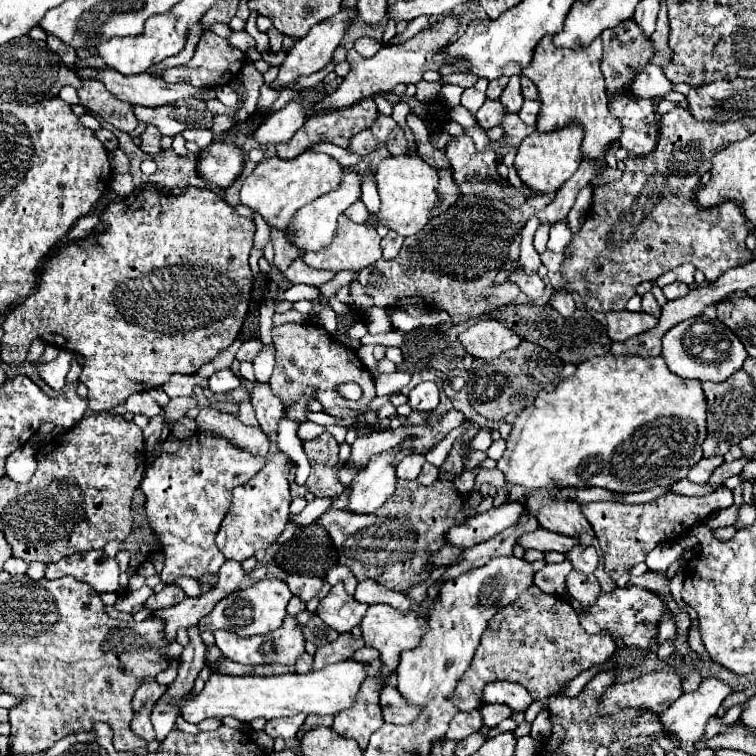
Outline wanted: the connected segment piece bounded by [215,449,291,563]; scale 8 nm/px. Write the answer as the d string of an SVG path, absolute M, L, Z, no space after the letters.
M271 449L269 451L269 465L257 473L249 483L237 487L233 491L233 509L227 513L225 523L217 533L217 547L225 555L225 559L233 559L243 563L245 559L253 557L259 549L269 549L277 537L283 533L287 519L289 519L289 479L285 473L285 453Z

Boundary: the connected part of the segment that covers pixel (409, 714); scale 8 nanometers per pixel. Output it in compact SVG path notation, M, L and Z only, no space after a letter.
M385 685L379 691L379 699L381 699L381 709L383 709L383 719L385 723L399 723L399 725L409 725L417 719L417 713L421 713L417 709L417 705L409 705L396 687Z

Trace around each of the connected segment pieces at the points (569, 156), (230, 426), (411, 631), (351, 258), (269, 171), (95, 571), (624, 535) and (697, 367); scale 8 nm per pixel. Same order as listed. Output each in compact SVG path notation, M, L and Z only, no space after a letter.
M569 123L563 129L541 133L533 131L523 139L515 157L515 169L525 185L529 185L535 193L551 193L561 189L561 185L577 171L581 163L581 143L585 137L585 129L579 123Z
M196 386L194 393L201 406L196 417L197 431L200 433L217 433L221 437L227 437L235 445L241 445L241 449L245 449L245 425L237 417L211 408L201 386Z
M435 581L435 583L427 589L423 601L413 603L407 611L393 609L391 605L385 605L385 603L369 605L369 609L367 609L367 613L365 613L363 621L361 621L361 631L363 631L361 637L365 639L365 645L379 649L381 661L385 663L383 677L389 677L389 673L395 671L395 665L397 665L397 661L399 661L399 655L401 655L405 649L413 649L413 647L423 639L425 629L429 629L427 619L425 619L425 615L423 615L423 609L433 609L433 605L435 605L437 599L439 599L439 589L441 589L441 585L443 585L443 583Z
M341 215L339 217L339 225L337 225L337 233L335 233L333 241L327 247L319 249L319 251L305 253L303 261L309 267L313 267L313 269L325 269L325 271L333 271L333 273L339 273L343 269L351 269L351 271L359 273L365 267L369 267L369 265L373 265L375 261L381 259L379 241L381 241L381 237L377 235L375 229L369 229L367 225L357 225L351 219L347 219L345 215Z
M309 151L291 161L283 161L279 157L269 157L269 159L263 159L249 177L245 177L243 187L241 187L241 203L253 211L259 211L271 227L285 231L287 225L291 223L293 215L301 207L305 207L307 203L315 201L317 197L337 189L343 173L345 171L339 165L339 161L325 153Z
M103 551L76 553L57 563L48 564L45 570L47 579L57 579L64 575L89 583L99 593L119 591L119 565L115 559L103 557Z
M721 485L715 493L705 497L685 497L667 493L655 501L641 503L641 505L625 505L625 503L585 503L583 515L589 519L599 545L601 555L605 561L605 571L613 581L617 581L627 569L637 563L643 563L649 551L653 551L663 541L673 541L681 537L693 525L703 523L711 513L731 507L733 497L731 489Z
M697 315L675 325L663 335L661 357L665 359L667 367L681 377L717 383L717 381L725 381L729 375L741 369L743 361L747 359L747 351L729 327L717 321L711 321L705 315Z

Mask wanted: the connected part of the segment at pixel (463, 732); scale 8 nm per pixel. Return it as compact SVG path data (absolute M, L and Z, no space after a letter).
M479 709L467 711L467 713L461 711L461 713L457 713L455 719L451 721L451 725L449 725L447 731L447 739L459 743L459 741L467 739L469 735L477 733L481 727L483 727L483 717L481 717Z

